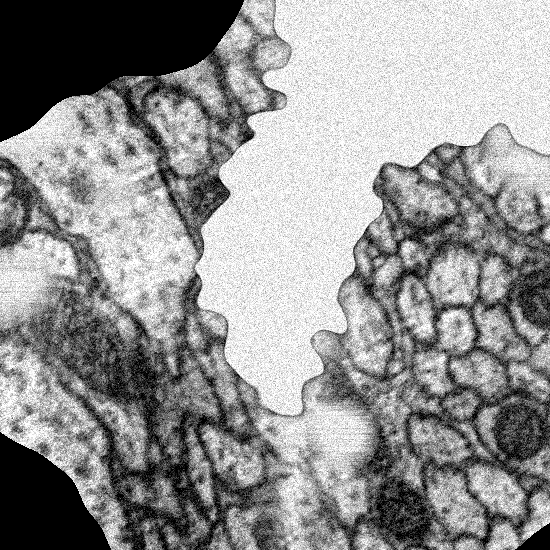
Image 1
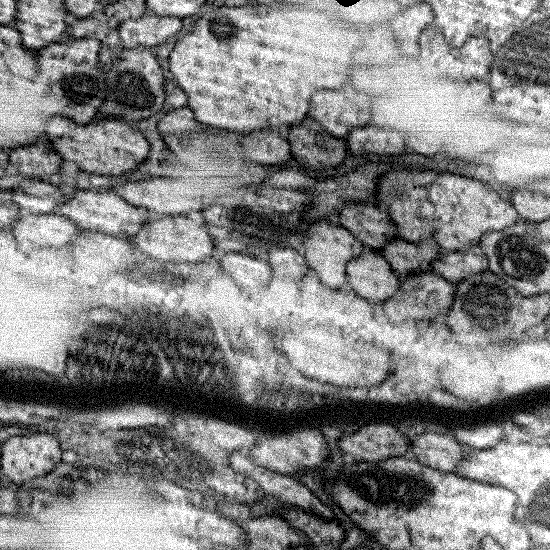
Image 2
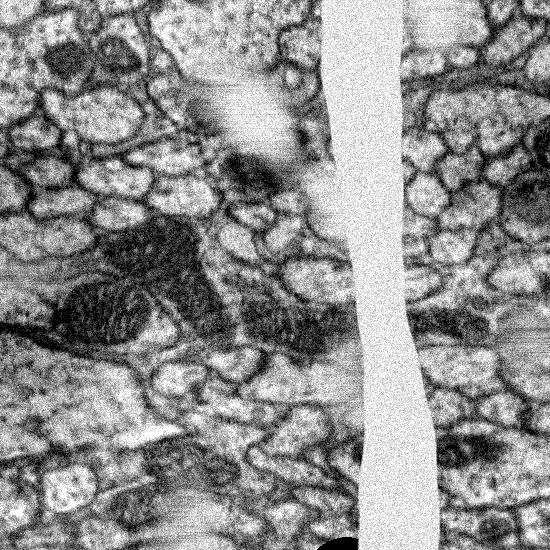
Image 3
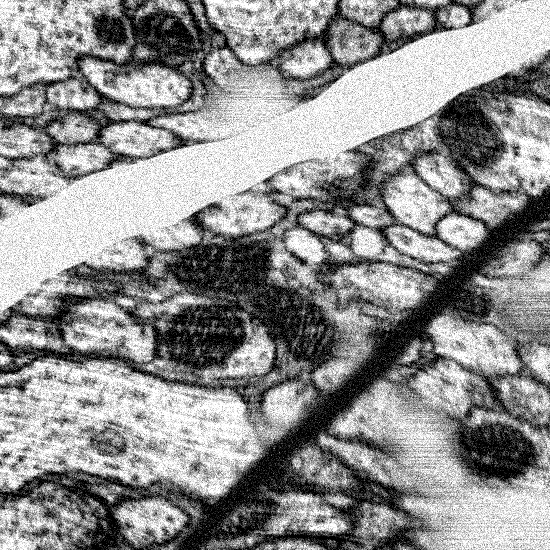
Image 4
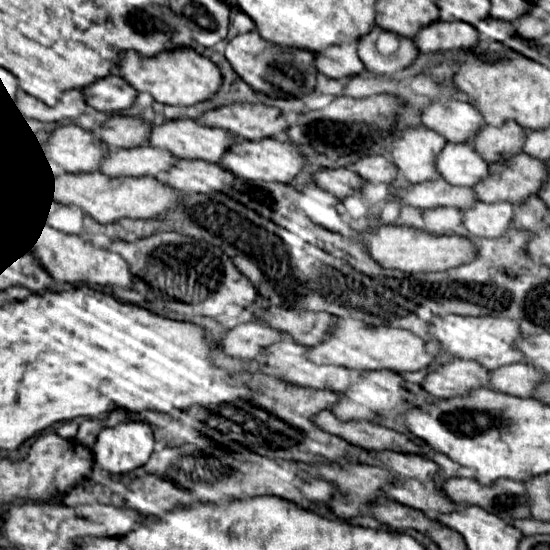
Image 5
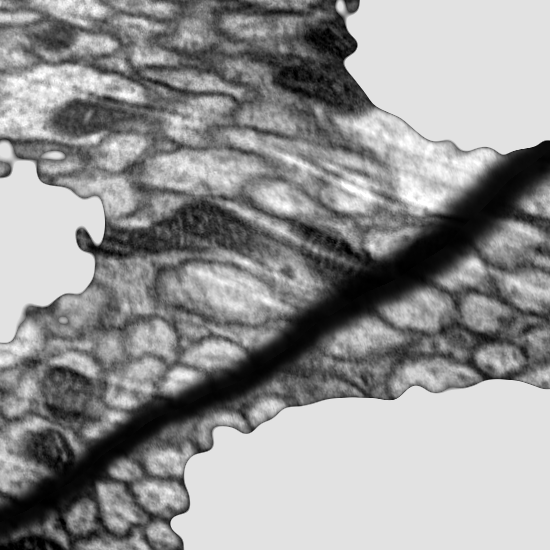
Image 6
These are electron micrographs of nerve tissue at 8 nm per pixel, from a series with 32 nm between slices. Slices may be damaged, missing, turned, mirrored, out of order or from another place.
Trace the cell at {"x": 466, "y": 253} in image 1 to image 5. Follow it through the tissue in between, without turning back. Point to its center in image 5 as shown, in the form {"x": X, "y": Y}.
{"x": 416, "y": 153}

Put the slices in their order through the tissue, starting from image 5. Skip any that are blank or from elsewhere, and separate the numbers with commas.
5, 3, 2, 6, 4, 1

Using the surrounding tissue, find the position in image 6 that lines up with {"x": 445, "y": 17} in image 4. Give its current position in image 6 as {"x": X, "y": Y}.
{"x": 135, "y": 469}

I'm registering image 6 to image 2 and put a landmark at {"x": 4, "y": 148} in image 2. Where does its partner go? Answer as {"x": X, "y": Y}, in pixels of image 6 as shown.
{"x": 531, "y": 364}

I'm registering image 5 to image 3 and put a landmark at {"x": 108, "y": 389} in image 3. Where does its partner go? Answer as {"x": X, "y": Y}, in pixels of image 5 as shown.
{"x": 182, "y": 350}

